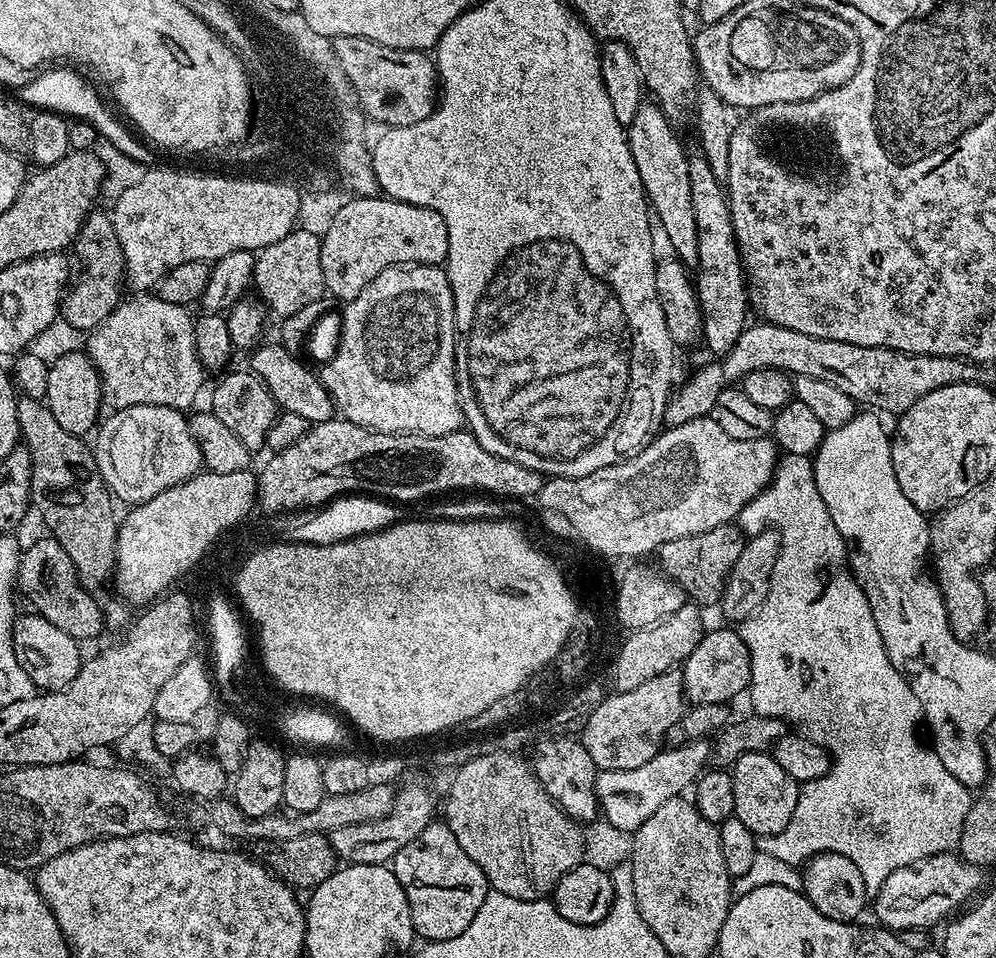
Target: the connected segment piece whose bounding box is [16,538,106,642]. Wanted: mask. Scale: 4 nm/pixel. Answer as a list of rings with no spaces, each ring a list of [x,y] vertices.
[[[51,538],[36,540],[29,548],[25,547],[20,554],[18,570],[16,571],[16,588],[33,604],[35,615],[46,618],[46,622],[54,622],[58,630],[70,634],[77,642],[92,640],[100,631],[105,631],[106,625],[104,612],[100,608],[100,603],[93,593],[88,592],[77,580],[75,564],[66,554],[66,550],[59,545],[58,541]]]

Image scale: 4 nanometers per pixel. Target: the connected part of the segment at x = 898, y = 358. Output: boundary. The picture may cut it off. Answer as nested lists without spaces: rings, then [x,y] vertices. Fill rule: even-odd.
[[[749,323],[727,353],[713,359],[713,364],[698,369],[681,388],[679,385],[669,395],[663,418],[667,427],[682,426],[682,422],[709,415],[714,402],[718,402],[718,394],[722,394],[724,388],[743,381],[750,370],[777,368],[793,377],[805,376],[830,382],[830,386],[838,386],[838,390],[856,401],[857,405],[893,414],[914,406],[914,402],[930,394],[930,390],[977,379],[977,365],[961,360],[959,356],[919,356],[889,348],[854,346],[850,342],[834,342],[814,338],[810,334],[798,334],[798,330],[790,330],[786,326],[759,323]]]

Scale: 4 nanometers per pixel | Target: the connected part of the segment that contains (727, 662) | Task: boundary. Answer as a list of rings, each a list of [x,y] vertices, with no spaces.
[[[735,627],[705,631],[704,637],[682,665],[684,694],[689,705],[728,704],[736,695],[743,693],[752,682],[750,654],[746,642]]]

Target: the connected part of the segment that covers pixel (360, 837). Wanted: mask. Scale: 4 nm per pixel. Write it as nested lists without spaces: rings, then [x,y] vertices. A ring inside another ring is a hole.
[[[402,788],[396,792],[396,801],[392,804],[390,814],[386,814],[381,820],[374,822],[362,822],[354,826],[342,826],[338,830],[330,833],[332,848],[337,857],[344,864],[388,864],[426,826],[433,823],[432,811],[437,811],[438,804],[432,801],[432,792],[426,788],[419,790],[404,790]]]

